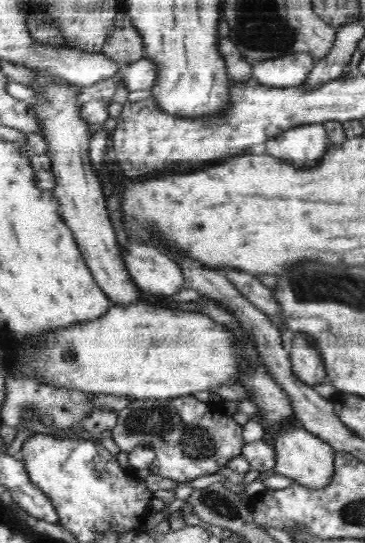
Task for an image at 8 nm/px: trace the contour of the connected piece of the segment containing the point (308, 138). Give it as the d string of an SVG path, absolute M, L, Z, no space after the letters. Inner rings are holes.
M304 124L287 129L279 136L266 140L262 144L262 148L263 152L268 153L268 155L272 155L276 159L286 159L294 167L314 167L320 157L327 155L330 143L331 141L323 124Z

